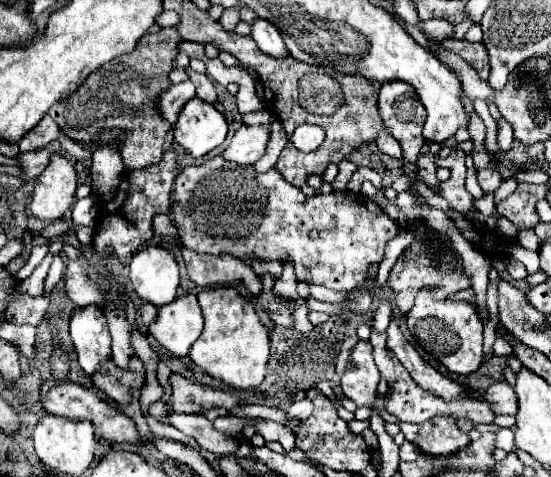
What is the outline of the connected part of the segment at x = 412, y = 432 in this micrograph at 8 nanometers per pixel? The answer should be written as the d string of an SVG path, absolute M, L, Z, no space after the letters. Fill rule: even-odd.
M436 416L427 423L399 423L405 439L427 455L453 455L469 445L469 435L461 433L453 416Z

